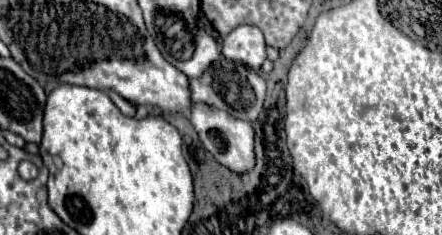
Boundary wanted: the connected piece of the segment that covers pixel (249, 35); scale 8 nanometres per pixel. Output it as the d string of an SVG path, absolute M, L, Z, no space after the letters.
M241 25L241 27L233 29L223 39L221 53L227 59L245 63L249 69L259 71L259 67L267 59L267 55L265 55L265 39L263 39L261 29L253 27L253 25Z

